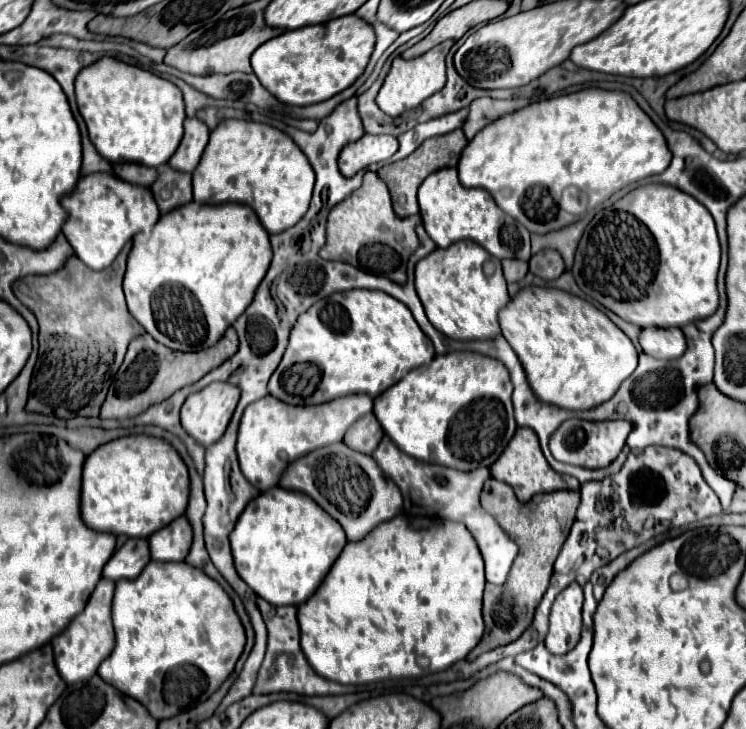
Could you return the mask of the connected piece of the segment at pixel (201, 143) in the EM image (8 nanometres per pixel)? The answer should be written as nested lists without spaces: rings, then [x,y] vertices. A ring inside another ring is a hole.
[[[187,118],[185,136],[183,136],[177,152],[171,156],[171,160],[167,164],[179,172],[191,174],[197,168],[207,142],[209,142],[209,128],[197,118]]]

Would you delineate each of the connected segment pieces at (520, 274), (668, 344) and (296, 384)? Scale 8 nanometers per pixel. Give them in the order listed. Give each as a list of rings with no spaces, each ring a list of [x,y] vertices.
[[[503,260],[503,274],[509,284],[519,282],[527,274],[527,264],[521,260]]]
[[[643,328],[639,344],[643,352],[659,360],[675,360],[687,348],[685,336],[679,328]]]
[[[347,290],[315,302],[307,312],[303,312],[303,316],[299,316],[291,330],[285,356],[273,372],[267,388],[271,396],[293,406],[325,404],[349,394],[379,396],[405,372],[429,364],[433,356],[435,352],[431,340],[421,332],[413,314],[403,302],[379,290]]]

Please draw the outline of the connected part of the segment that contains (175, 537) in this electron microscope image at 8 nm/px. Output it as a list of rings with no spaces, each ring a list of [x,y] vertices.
[[[179,516],[167,528],[161,528],[159,532],[149,536],[151,560],[181,562],[181,560],[185,560],[185,556],[191,548],[191,540],[193,540],[191,526],[187,524],[185,516]]]

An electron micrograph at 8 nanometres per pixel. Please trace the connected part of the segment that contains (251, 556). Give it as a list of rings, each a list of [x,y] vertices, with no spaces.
[[[279,486],[261,492],[247,504],[229,540],[239,576],[259,598],[273,606],[301,606],[307,602],[347,544],[341,524],[327,516],[307,494]]]

